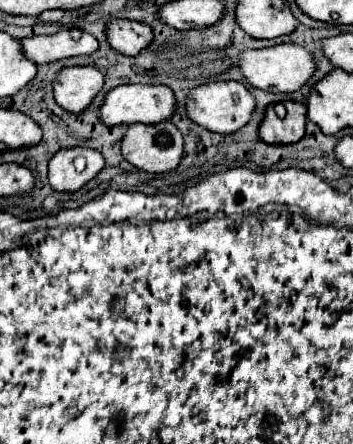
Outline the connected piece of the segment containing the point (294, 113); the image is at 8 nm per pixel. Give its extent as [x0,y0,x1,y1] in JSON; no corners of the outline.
[260,102,306,144]

